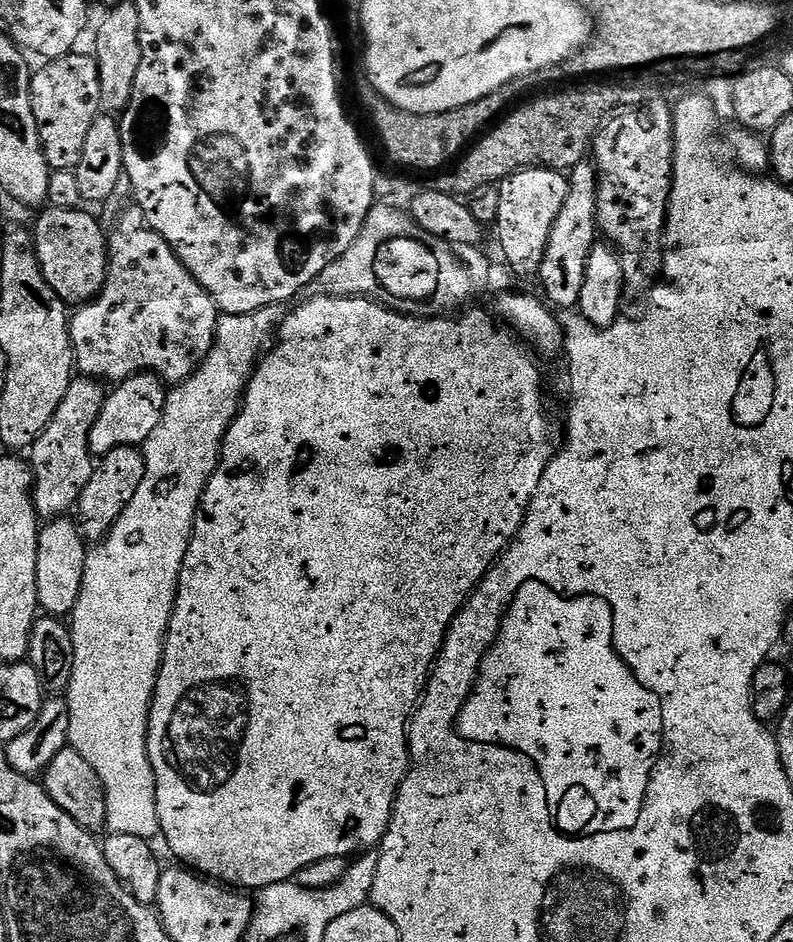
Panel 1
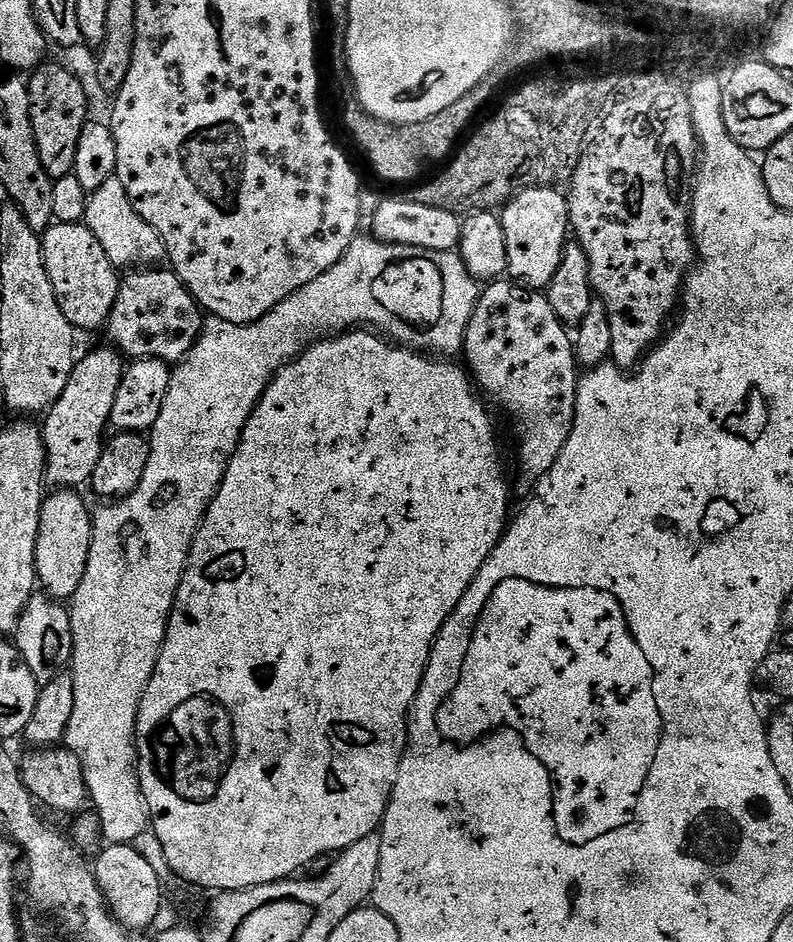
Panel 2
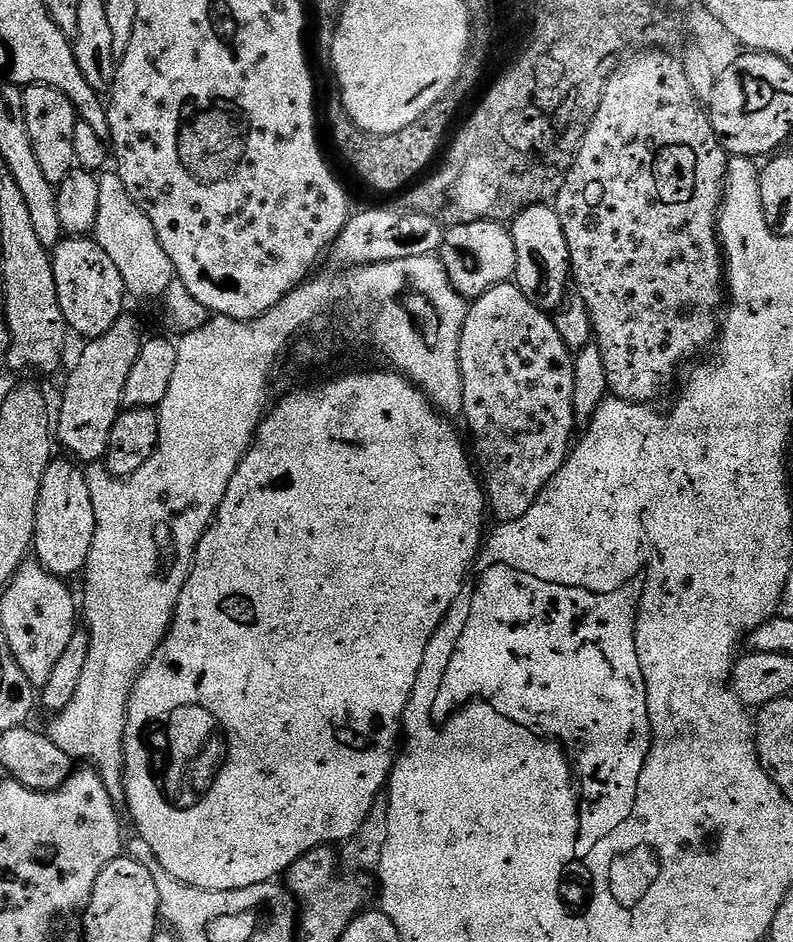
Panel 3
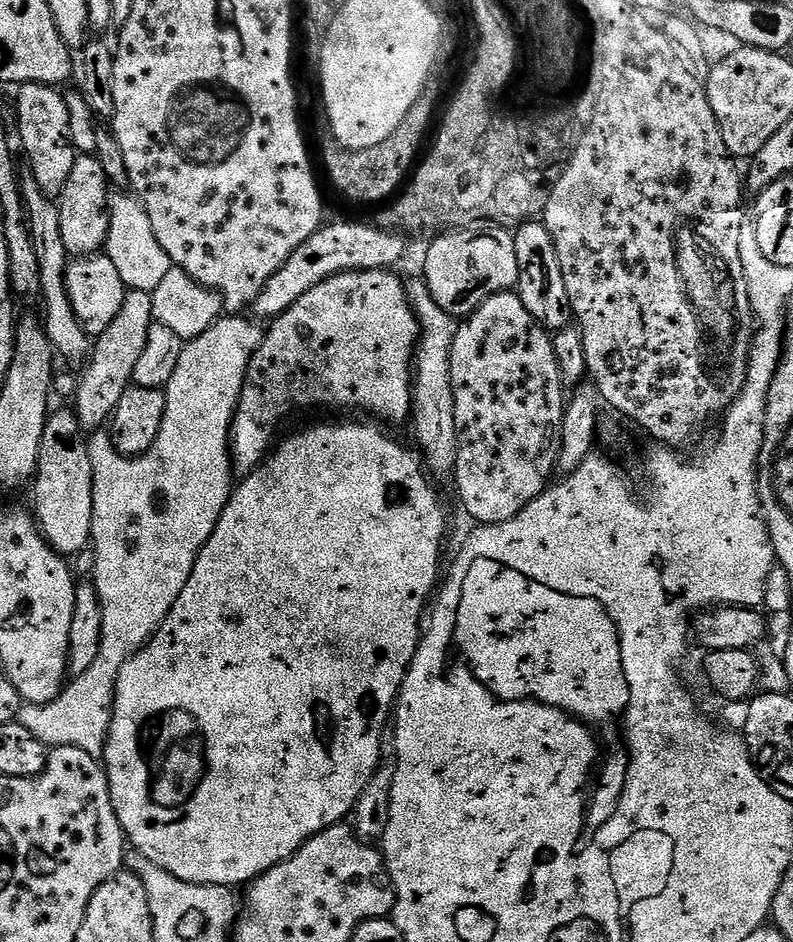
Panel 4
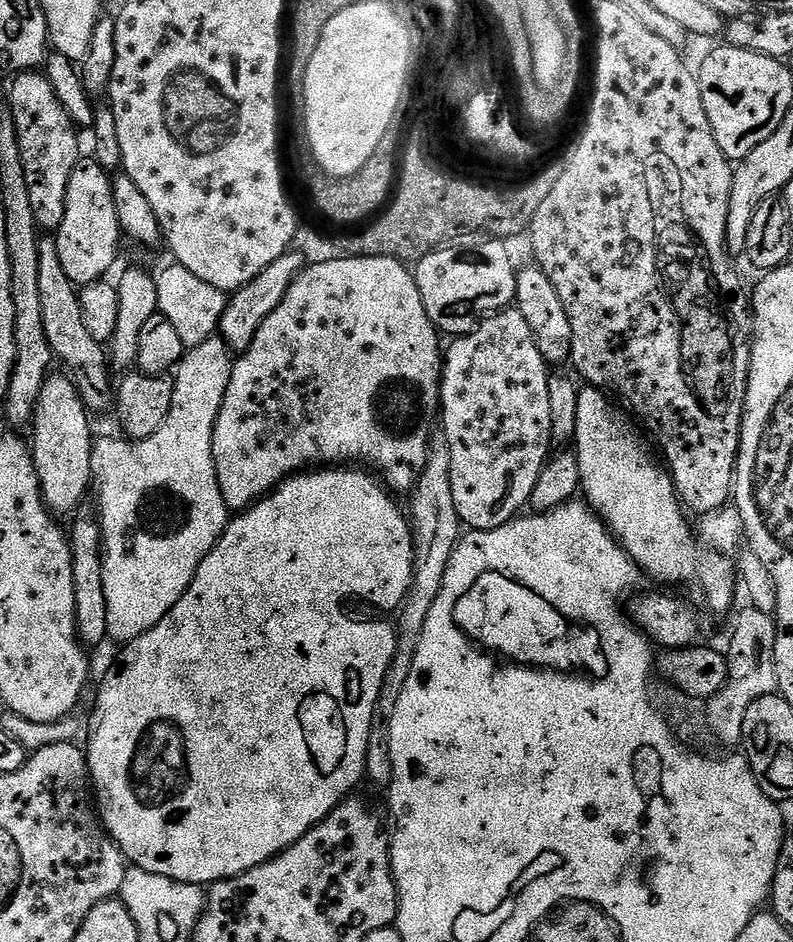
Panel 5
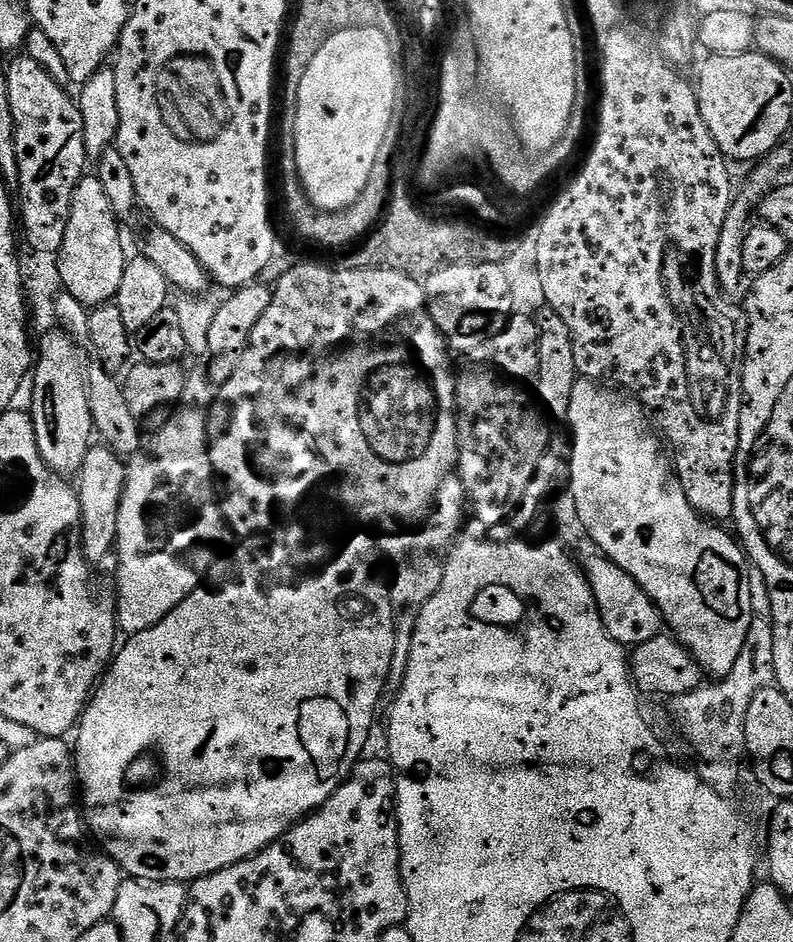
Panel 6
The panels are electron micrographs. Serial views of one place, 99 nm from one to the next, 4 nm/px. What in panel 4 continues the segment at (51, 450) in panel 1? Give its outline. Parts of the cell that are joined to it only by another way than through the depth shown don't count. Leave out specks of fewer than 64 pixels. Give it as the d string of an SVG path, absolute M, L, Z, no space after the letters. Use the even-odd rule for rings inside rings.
M125 291L122 310L118 318L110 322L110 327L95 337L92 355L83 365L84 377L80 380L80 389L76 392L74 411L80 427L85 430L100 430L112 419L112 411L122 402L122 394L132 384L134 366L138 366L138 357L146 347L146 334L150 334L152 317L152 293Z

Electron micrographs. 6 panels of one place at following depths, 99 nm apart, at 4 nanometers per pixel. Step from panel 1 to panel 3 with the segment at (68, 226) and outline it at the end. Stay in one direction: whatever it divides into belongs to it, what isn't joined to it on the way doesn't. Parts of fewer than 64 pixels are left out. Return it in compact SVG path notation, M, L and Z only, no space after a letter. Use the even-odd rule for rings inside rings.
M64 238L56 245L51 253L52 269L54 270L54 286L58 290L58 306L62 306L62 318L68 323L69 333L81 336L81 341L87 342L106 334L114 322L118 322L120 316L125 315L124 298L126 291L124 288L122 275L114 266L113 261L102 250L102 246L92 238Z

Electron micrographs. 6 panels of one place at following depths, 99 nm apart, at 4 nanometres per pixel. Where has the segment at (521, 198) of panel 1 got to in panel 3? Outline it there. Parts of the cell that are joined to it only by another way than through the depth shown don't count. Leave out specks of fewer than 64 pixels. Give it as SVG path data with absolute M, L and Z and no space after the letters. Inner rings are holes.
M547 203L531 204L511 221L514 238L516 274L514 283L534 306L552 314L564 303L570 290L570 250L566 246L566 234L562 234L562 222L555 207Z

